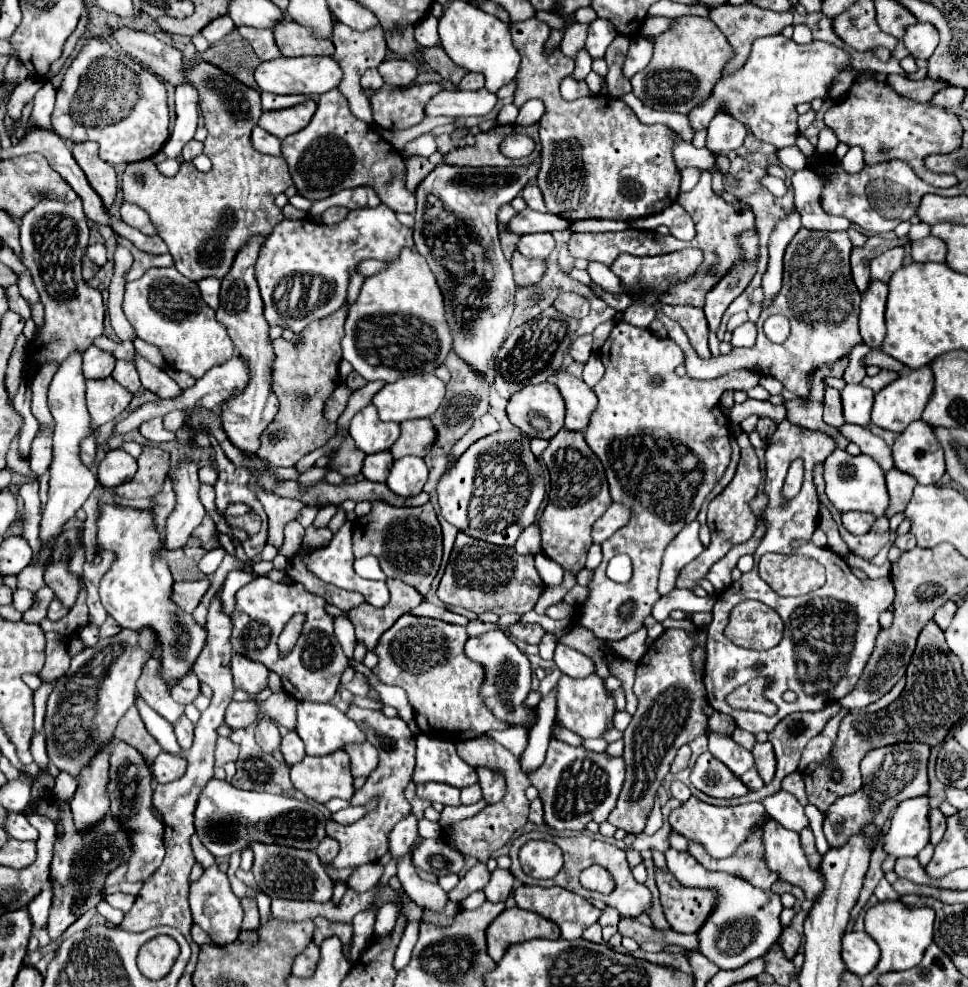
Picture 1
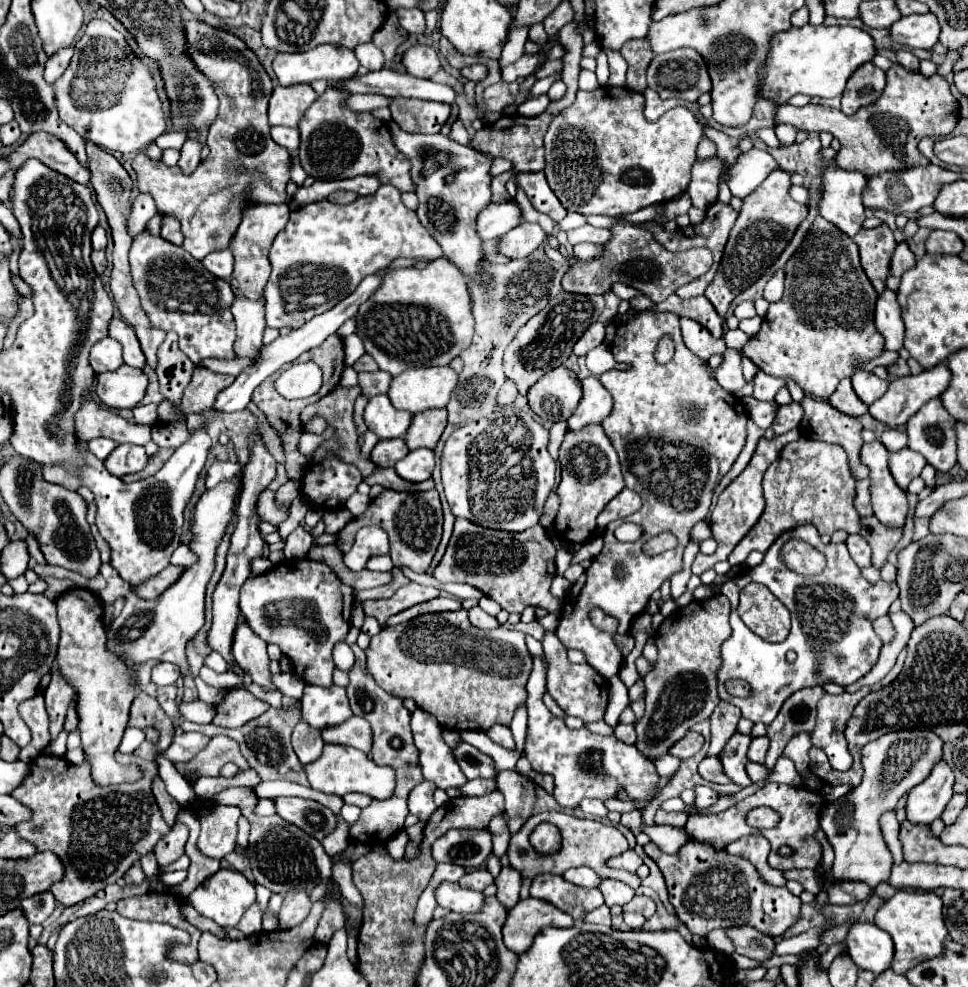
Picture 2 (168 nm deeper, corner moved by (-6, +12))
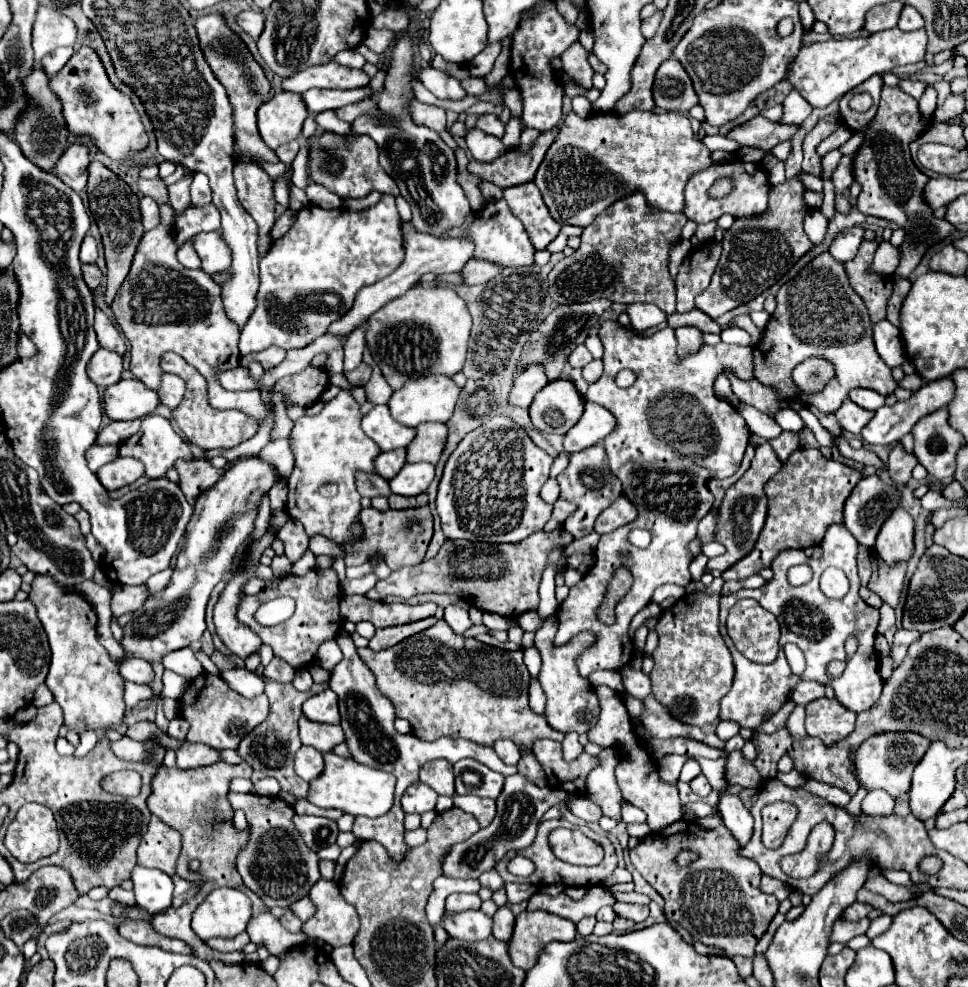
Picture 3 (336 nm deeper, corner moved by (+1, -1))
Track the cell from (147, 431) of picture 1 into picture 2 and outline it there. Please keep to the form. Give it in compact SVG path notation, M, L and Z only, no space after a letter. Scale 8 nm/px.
M155 403L135 407L135 409L133 409L133 419L135 419L135 423L155 427Z

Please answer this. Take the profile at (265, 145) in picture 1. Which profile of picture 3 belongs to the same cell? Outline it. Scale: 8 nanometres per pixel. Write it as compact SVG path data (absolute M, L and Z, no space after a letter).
M288 142L288 144L282 144L280 148L276 148L276 154L278 154L280 162L290 164L290 162L296 158L298 148L300 148L300 146L298 146L298 142Z

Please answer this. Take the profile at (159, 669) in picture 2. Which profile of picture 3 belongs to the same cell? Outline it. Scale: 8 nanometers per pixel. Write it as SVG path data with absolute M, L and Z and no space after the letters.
M124 658L122 662L118 662L118 668L120 668L120 674L124 676L124 680L128 680L128 682L150 684L154 680L154 670L146 660Z

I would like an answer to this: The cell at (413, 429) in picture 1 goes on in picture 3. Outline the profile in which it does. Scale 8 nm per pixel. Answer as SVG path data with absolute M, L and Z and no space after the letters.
M426 422L426 424L416 426L416 438L406 448L408 462L436 464L446 444L446 434L448 434L446 424Z

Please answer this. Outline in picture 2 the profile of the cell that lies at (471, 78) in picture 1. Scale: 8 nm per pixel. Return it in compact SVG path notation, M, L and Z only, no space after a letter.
M469 65L469 67L463 67L461 69L461 75L469 81L483 81L487 77L487 67L485 65Z

